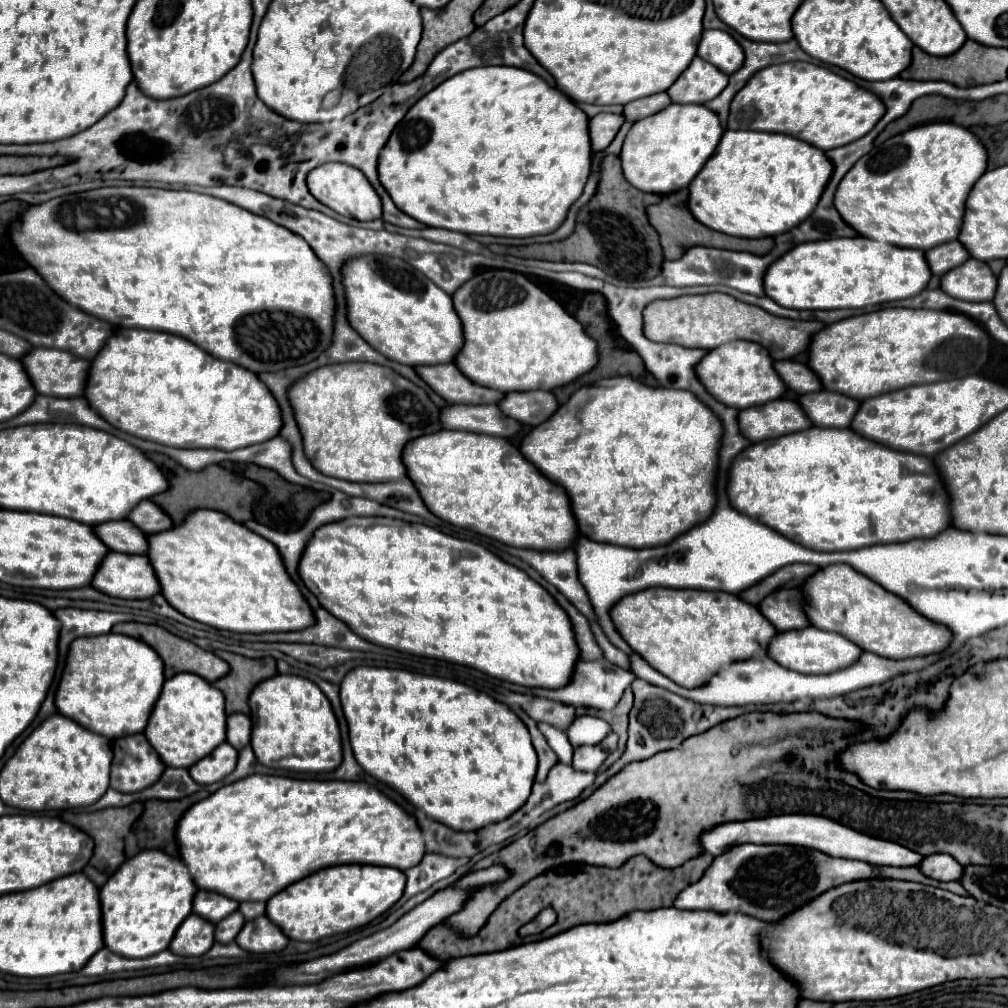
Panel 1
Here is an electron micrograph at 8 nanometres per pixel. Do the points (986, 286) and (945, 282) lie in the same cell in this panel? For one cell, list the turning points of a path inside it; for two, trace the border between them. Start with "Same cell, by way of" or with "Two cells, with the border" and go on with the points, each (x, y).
Same cell, by way of (984, 293)

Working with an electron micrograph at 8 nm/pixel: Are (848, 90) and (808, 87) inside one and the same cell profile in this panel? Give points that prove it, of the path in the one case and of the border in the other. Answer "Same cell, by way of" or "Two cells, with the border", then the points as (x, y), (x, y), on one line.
Same cell, by way of (828, 91)

